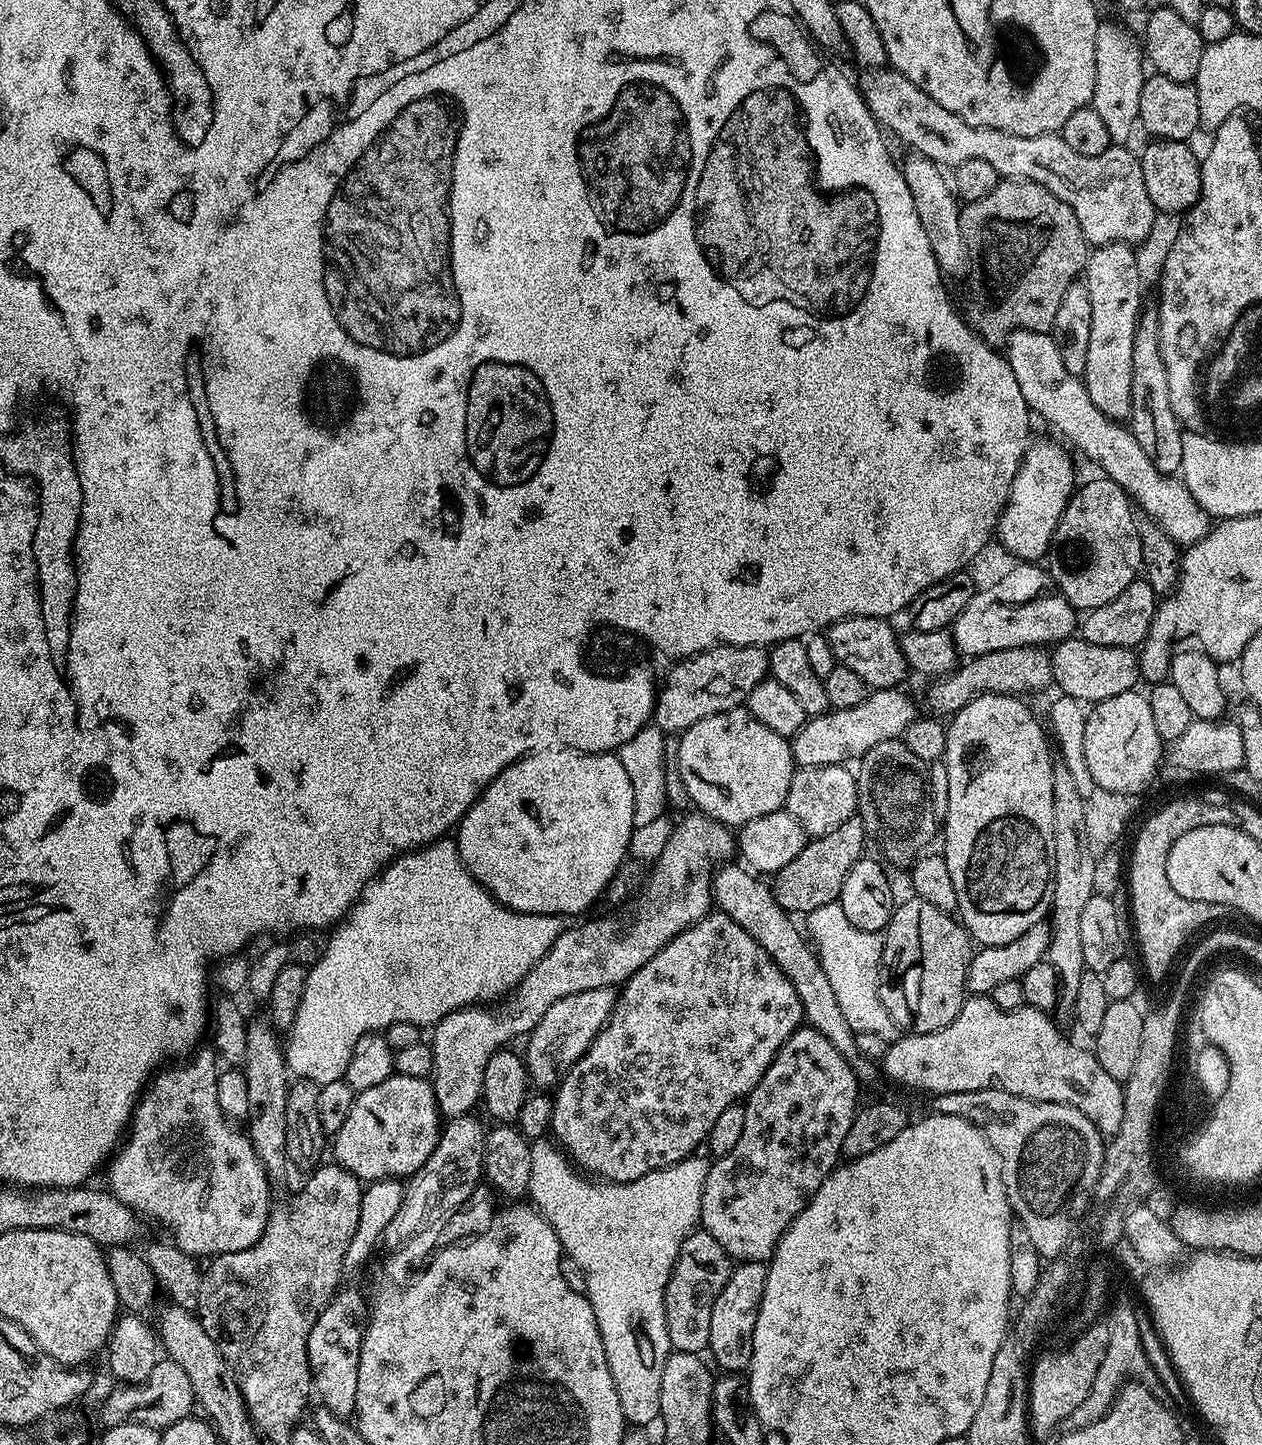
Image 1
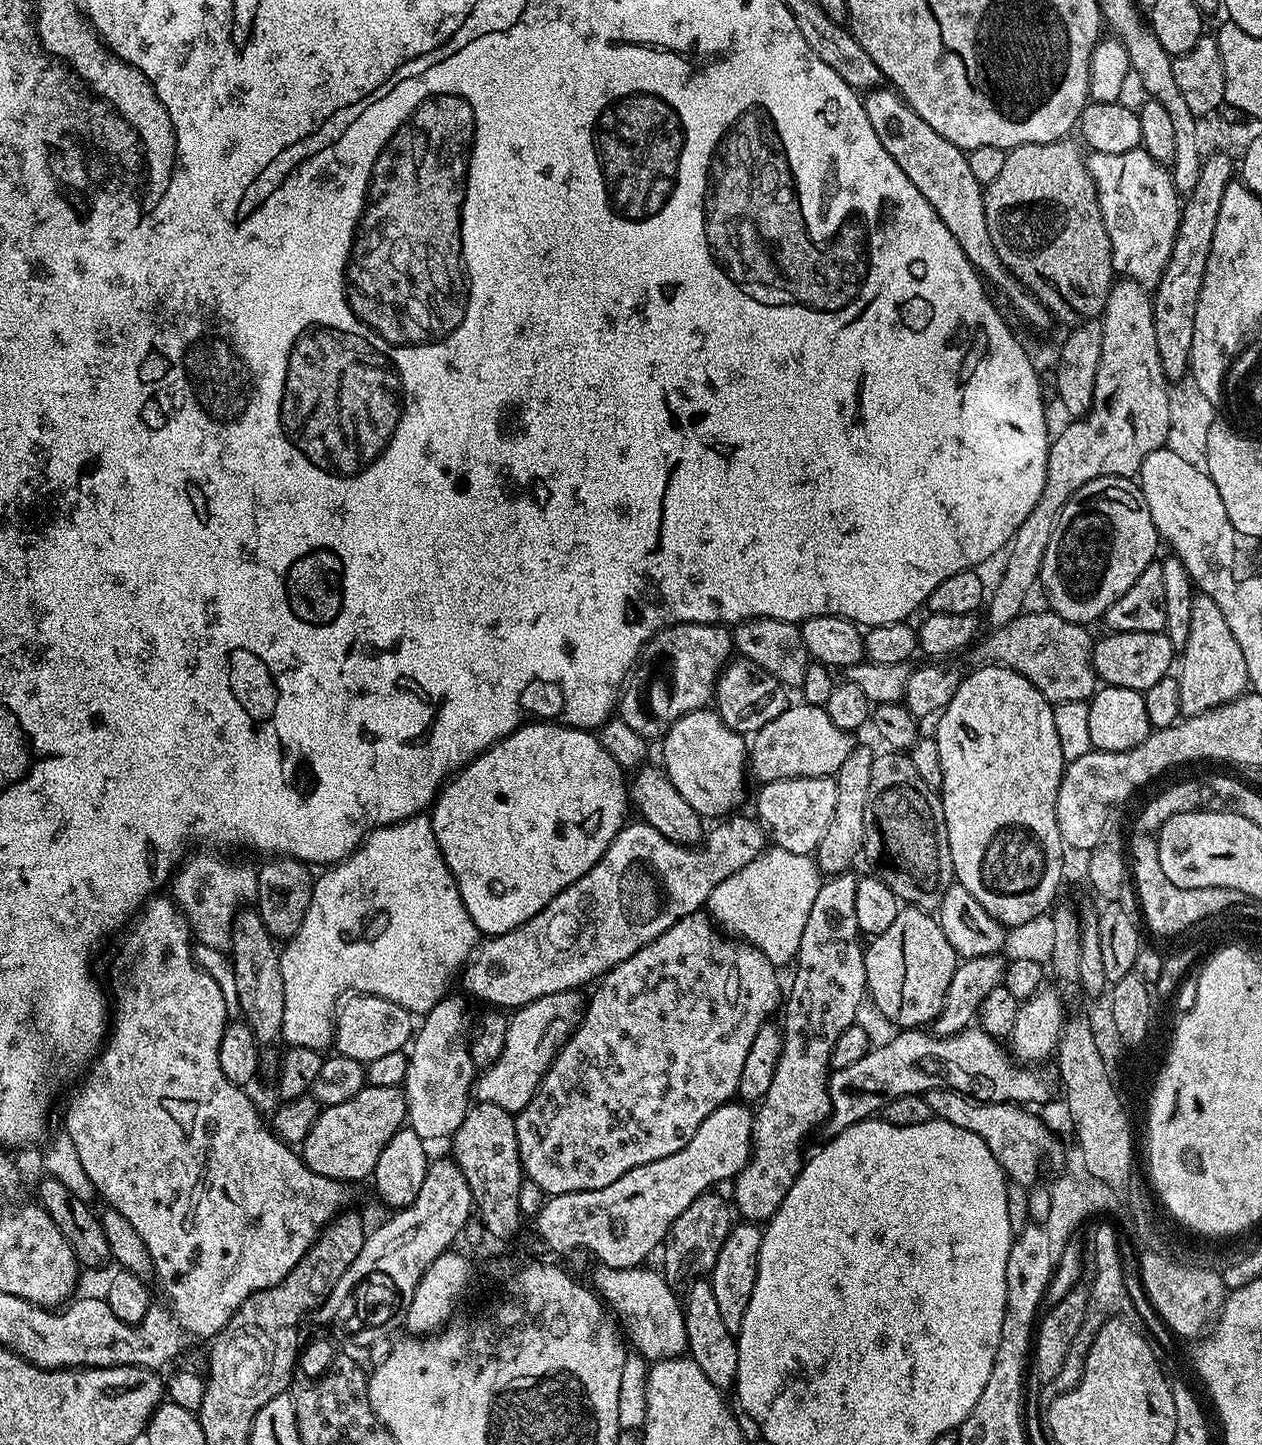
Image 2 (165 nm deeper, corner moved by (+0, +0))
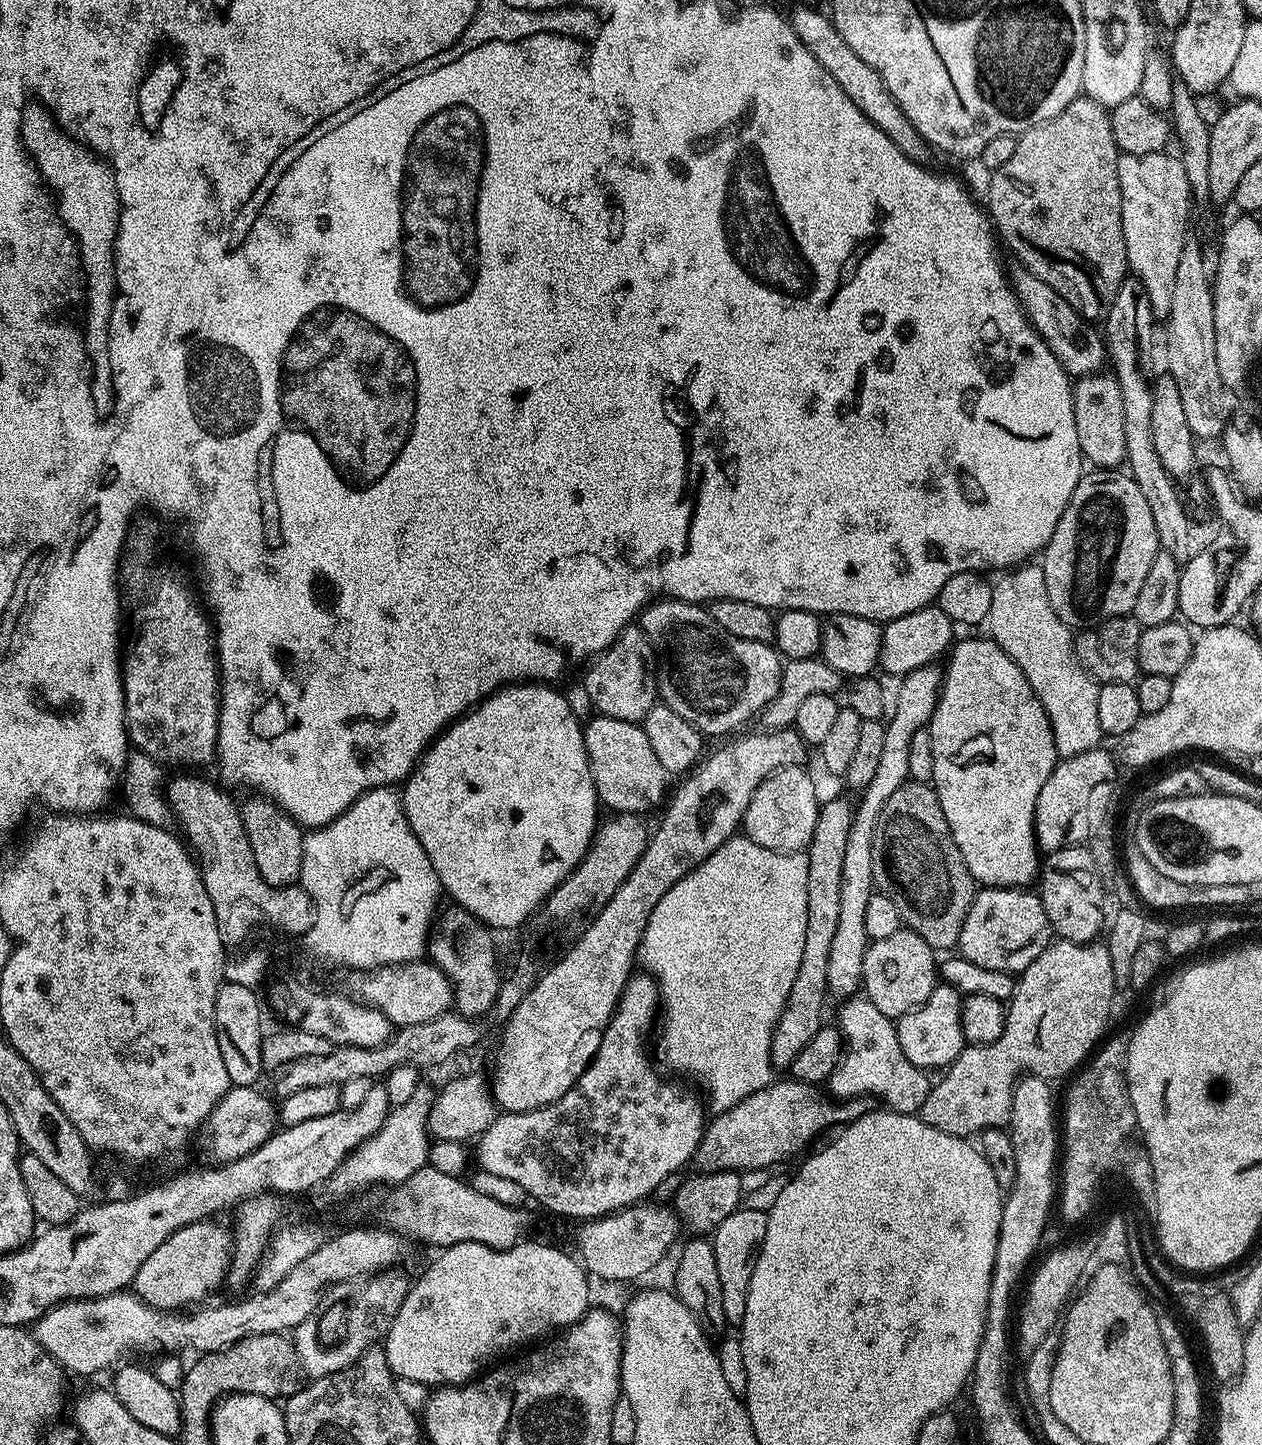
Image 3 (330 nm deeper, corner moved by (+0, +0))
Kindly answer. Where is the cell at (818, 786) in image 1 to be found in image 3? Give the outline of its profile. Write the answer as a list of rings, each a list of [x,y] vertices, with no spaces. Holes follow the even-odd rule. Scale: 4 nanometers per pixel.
[[[800,766],[780,768],[762,781],[758,790],[754,790],[754,798],[750,798],[750,806],[746,806],[743,835],[758,846],[766,846],[766,850],[775,852],[803,852],[807,849],[818,822],[822,800],[816,797],[816,784],[804,770]]]

